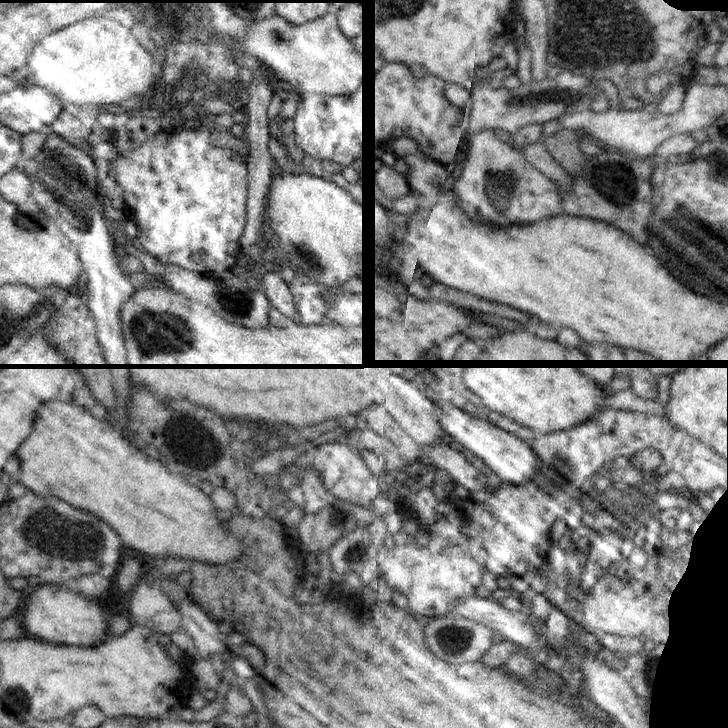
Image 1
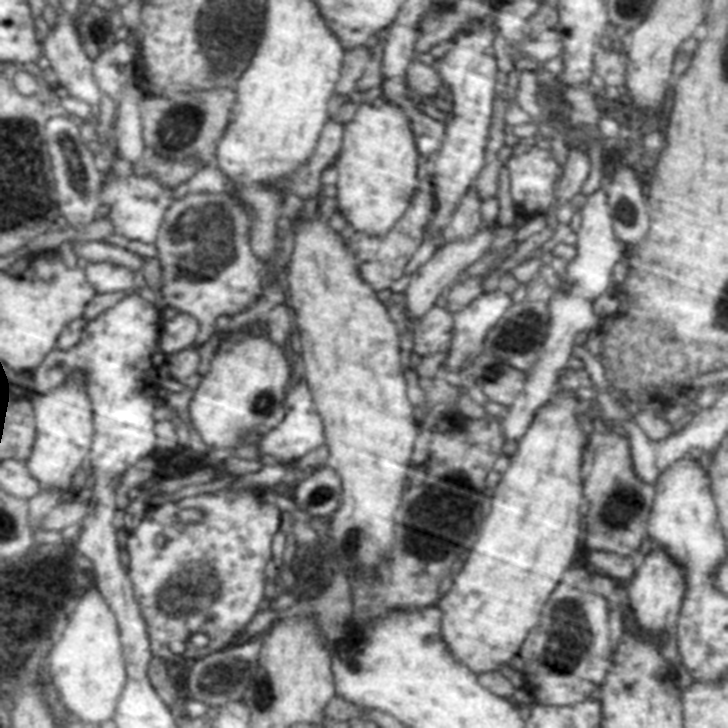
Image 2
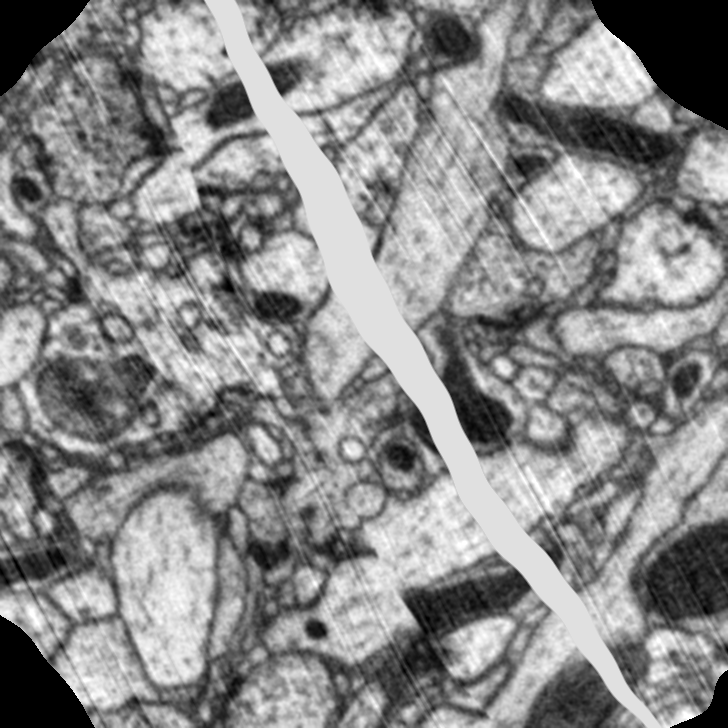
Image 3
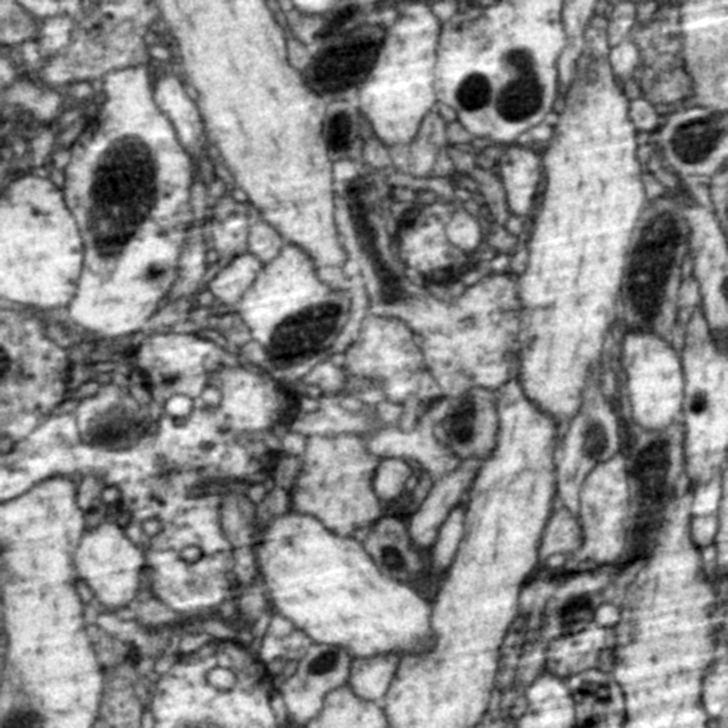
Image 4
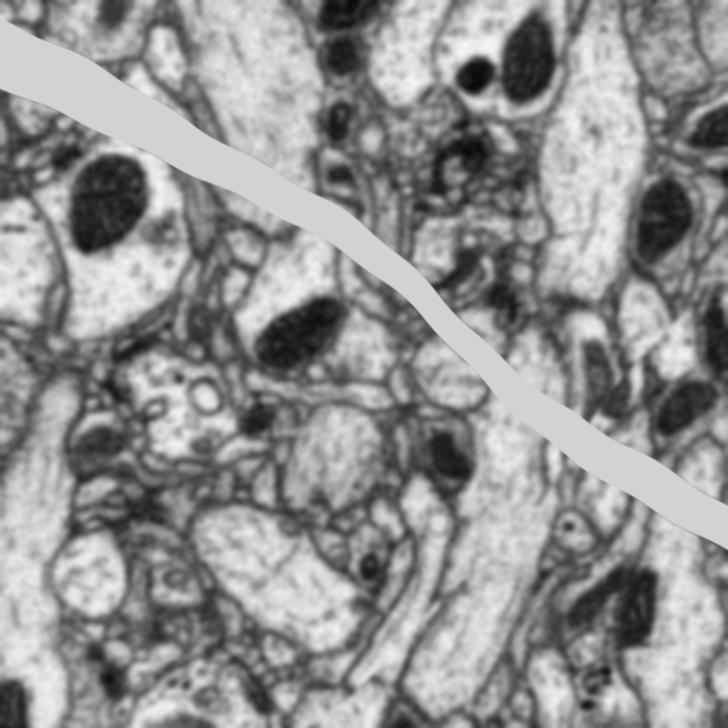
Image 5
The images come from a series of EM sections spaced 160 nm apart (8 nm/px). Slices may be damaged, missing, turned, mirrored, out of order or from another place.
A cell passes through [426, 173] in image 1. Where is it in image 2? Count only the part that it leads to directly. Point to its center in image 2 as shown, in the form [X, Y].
[180, 334]

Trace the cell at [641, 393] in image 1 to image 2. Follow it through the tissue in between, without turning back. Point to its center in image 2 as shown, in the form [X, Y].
[355, 60]

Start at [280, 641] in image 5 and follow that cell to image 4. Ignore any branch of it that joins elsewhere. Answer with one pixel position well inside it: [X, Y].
[283, 640]

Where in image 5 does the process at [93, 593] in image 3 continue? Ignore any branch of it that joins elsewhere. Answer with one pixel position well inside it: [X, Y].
[426, 513]

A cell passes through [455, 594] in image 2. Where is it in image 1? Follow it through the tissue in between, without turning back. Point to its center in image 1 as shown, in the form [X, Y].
[84, 462]

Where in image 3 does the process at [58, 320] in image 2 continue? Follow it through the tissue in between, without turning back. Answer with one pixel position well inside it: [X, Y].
[196, 39]

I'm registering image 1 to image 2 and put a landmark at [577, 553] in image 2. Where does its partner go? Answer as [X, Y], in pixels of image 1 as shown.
[141, 562]

